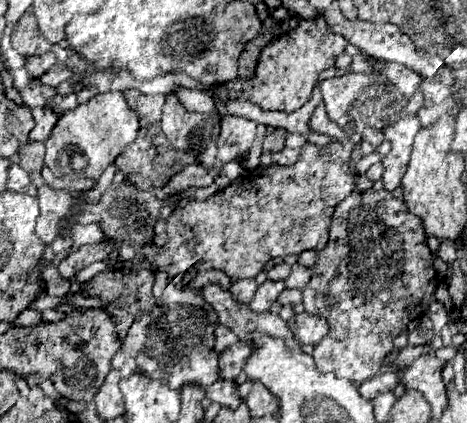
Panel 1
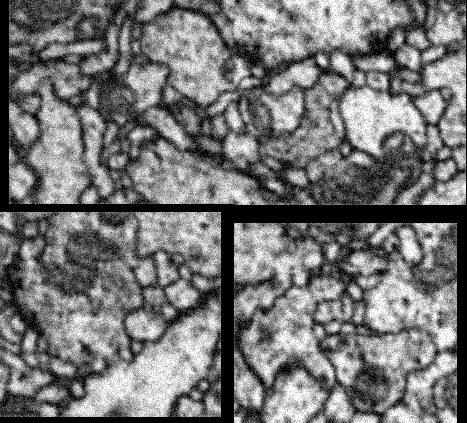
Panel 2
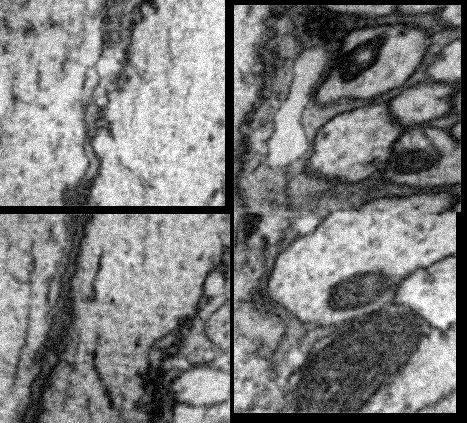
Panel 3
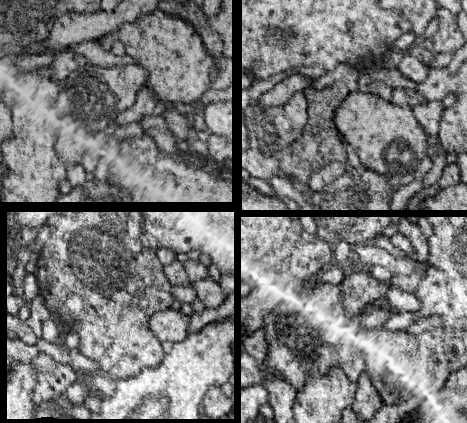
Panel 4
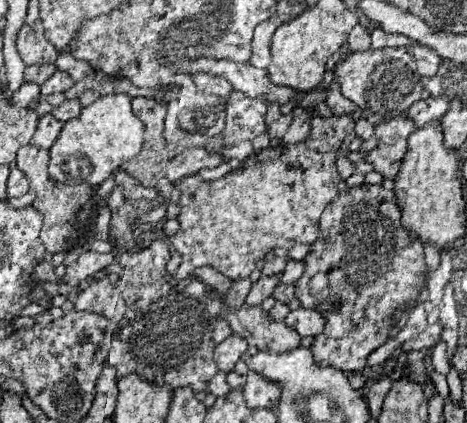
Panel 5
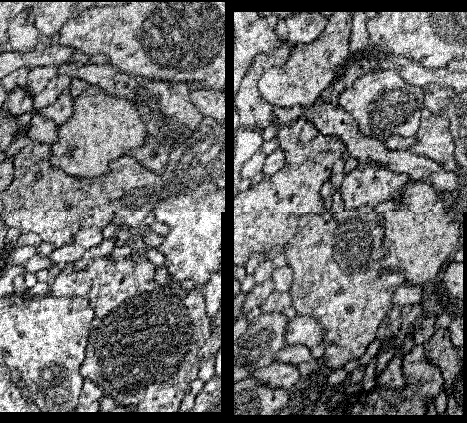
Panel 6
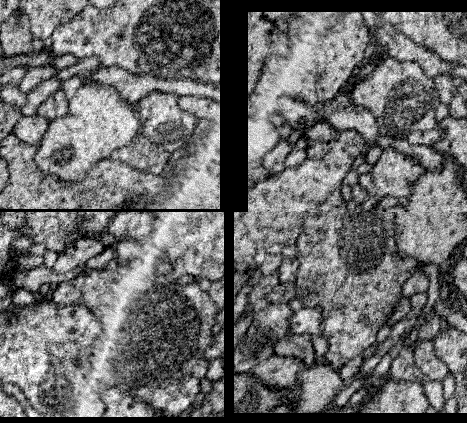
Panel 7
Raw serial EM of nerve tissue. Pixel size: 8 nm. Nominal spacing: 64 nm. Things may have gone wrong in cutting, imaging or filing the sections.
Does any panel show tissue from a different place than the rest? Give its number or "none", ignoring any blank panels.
3

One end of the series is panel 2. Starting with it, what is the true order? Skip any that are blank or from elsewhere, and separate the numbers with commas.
2, 4, 1, 5, 7, 6

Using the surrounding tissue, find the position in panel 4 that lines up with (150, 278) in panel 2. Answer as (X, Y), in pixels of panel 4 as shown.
(179, 276)

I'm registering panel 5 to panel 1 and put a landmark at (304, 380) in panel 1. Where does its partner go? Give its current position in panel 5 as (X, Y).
(299, 373)

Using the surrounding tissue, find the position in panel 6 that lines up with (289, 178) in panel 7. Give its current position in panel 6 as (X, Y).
(271, 184)

